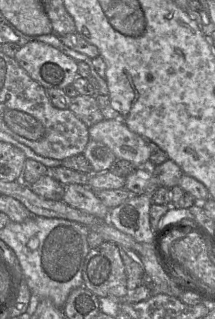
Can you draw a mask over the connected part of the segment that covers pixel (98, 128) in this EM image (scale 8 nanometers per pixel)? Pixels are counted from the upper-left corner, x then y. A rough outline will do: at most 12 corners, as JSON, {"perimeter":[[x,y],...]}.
{"perimeter":[[122,119],[89,127],[89,138],[105,144],[117,159],[149,166],[146,139]]}

